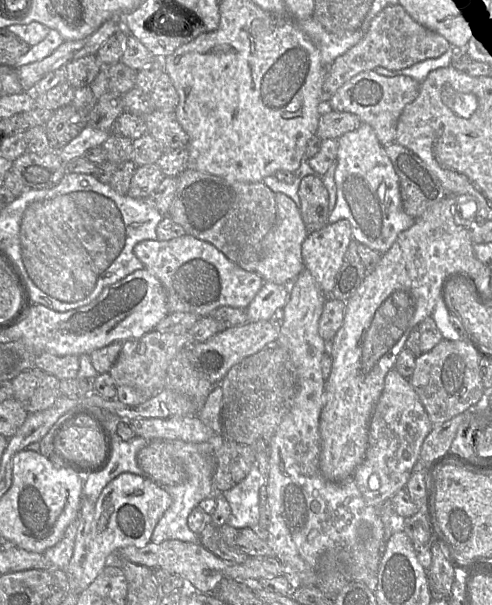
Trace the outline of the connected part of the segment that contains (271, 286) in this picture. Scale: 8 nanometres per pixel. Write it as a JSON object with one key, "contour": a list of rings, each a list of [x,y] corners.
{"contour":[[[264,282],[259,292],[246,308],[247,322],[278,320],[282,308],[288,301],[285,284]]]}

